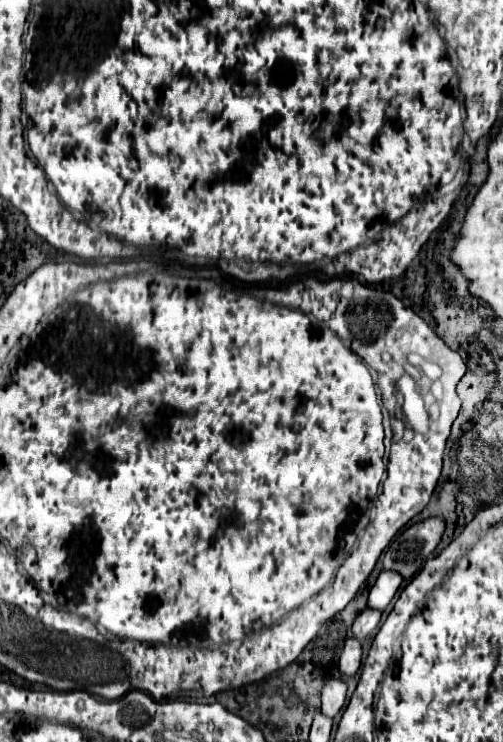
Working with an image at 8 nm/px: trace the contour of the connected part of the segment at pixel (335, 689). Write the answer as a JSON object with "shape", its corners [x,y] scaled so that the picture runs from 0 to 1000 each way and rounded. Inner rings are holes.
{"shape":[[[652,912],[640,926],[640,961],[668,966],[688,945],[688,920],[672,912]]]}

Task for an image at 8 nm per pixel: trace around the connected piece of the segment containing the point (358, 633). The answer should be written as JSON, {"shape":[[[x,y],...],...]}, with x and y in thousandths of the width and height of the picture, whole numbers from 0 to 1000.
{"shape":[[[728,818],[728,821],[708,832],[708,837],[704,837],[704,842],[700,842],[704,858],[712,858],[716,864],[728,861],[728,858],[748,848],[748,842],[755,840],[755,829],[759,829],[759,826],[751,826],[751,821]]]}

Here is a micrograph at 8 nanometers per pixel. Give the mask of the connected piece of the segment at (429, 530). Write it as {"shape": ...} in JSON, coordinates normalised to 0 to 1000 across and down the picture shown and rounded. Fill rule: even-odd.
{"shape":[[[851,697],[847,702],[823,705],[811,713],[803,713],[779,729],[763,748],[763,767],[791,767],[791,772],[799,772],[803,780],[815,780],[863,745],[883,713],[887,699],[879,697]]]}

